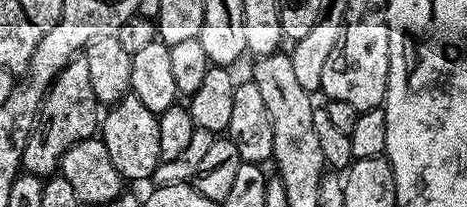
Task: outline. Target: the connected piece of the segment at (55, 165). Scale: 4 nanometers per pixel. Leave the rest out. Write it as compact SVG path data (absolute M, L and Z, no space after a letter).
M83 55L72 58L66 67L52 81L48 94L40 105L40 115L32 128L30 139L20 160L23 172L33 173L35 177L47 179L60 168L60 160L74 143L89 140L98 129L98 106L94 90L90 84L90 70Z

